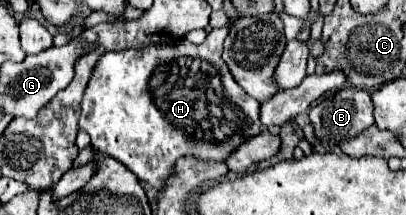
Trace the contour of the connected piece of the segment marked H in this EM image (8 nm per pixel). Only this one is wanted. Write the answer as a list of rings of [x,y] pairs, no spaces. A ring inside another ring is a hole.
[[[228,26],[212,30],[200,46],[182,40],[102,54],[84,90],[80,114],[80,128],[90,134],[92,146],[102,154],[120,160],[138,176],[138,180],[154,186],[156,190],[162,190],[166,178],[172,174],[174,162],[180,156],[226,160],[236,150],[236,146],[260,134],[262,130],[258,118],[258,100],[250,98],[236,84],[228,66],[222,62],[222,44],[226,34]]]

